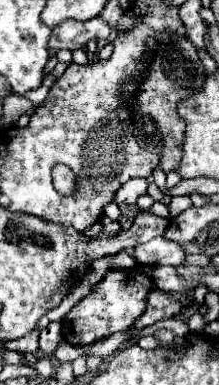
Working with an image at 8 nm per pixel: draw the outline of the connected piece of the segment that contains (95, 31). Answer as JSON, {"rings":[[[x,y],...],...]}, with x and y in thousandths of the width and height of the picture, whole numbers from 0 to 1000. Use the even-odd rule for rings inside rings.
{"rings":[[[429,44],[411,55],[347,55],[347,49],[311,49],[283,65],[247,70],[237,96],[228,96],[228,143],[247,148],[265,127],[365,127],[384,122],[402,106],[438,101],[457,112],[475,112],[502,91],[502,70],[457,49]]]}

